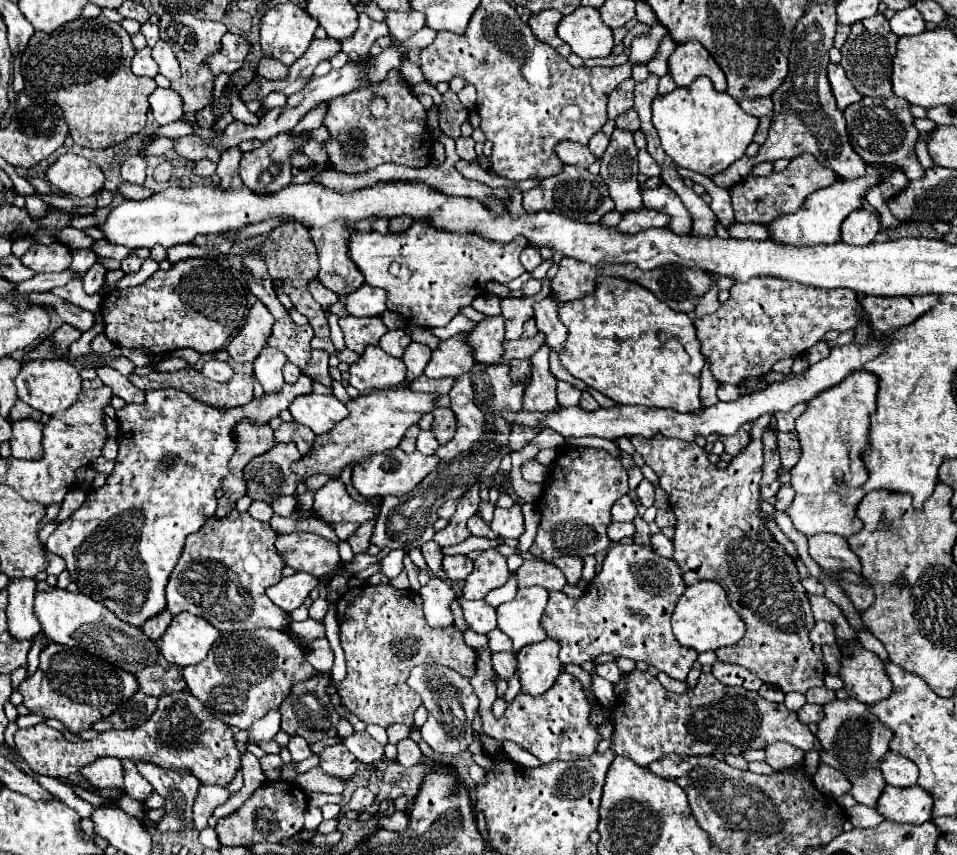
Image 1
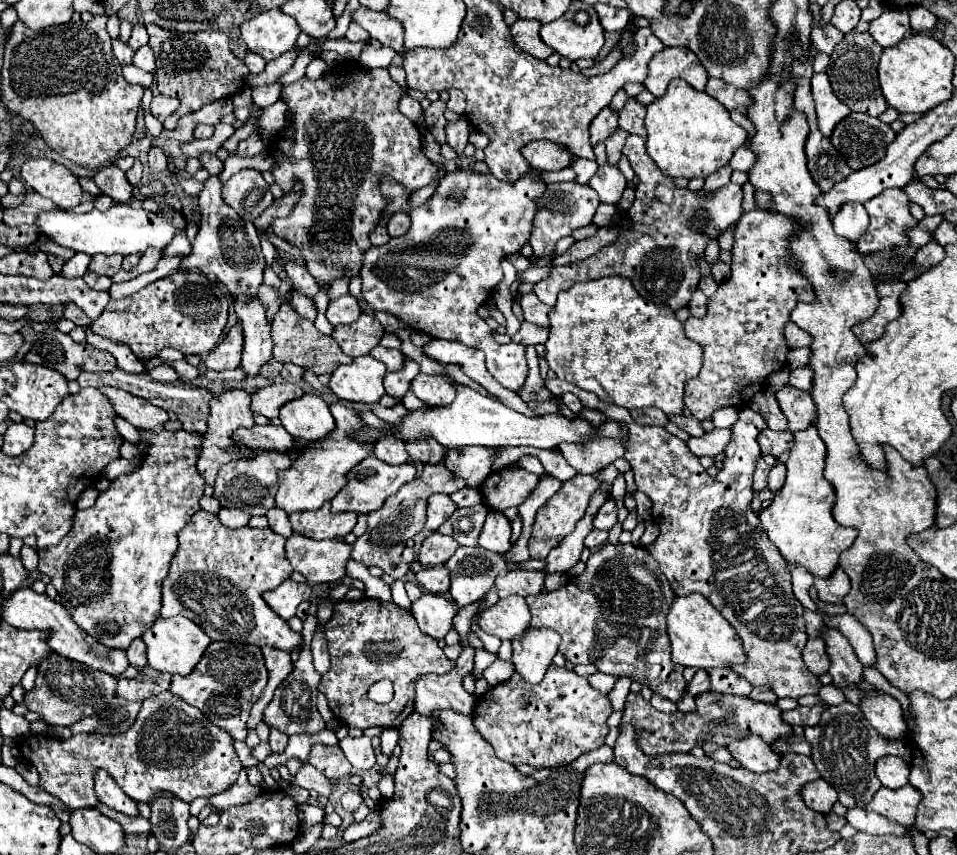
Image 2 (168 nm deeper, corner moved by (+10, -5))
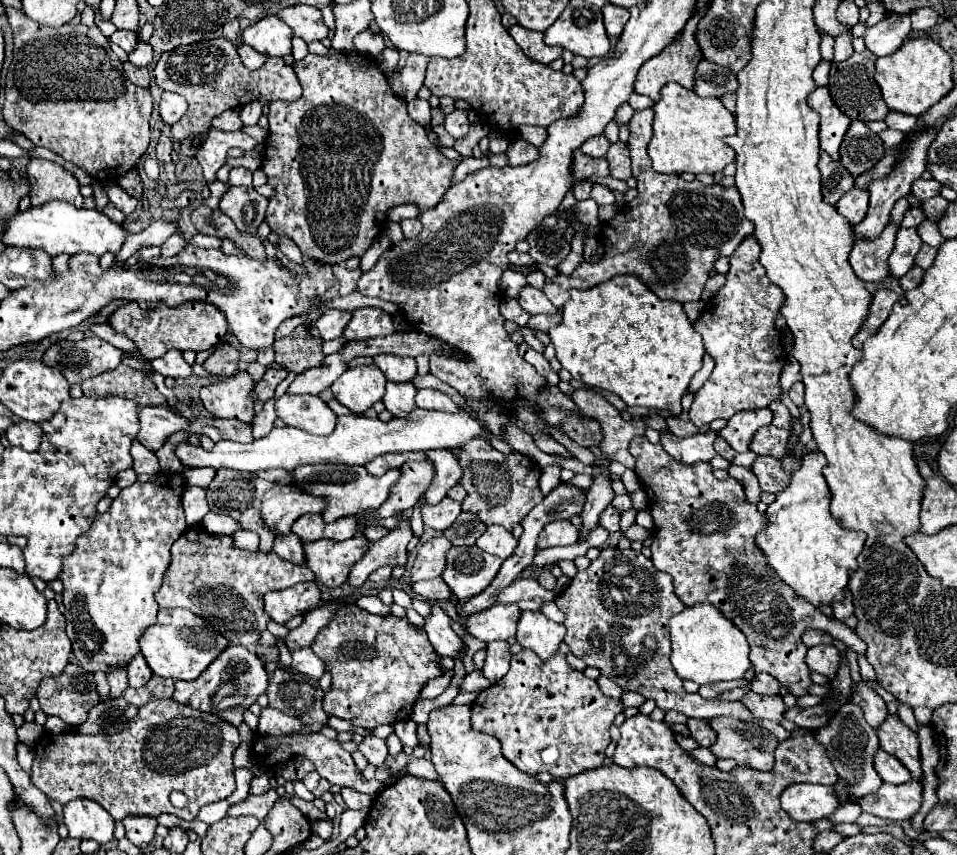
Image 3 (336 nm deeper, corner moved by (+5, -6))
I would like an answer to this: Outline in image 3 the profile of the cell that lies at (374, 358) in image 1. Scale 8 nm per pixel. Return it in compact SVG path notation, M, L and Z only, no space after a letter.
M357 366L357 368L347 368L333 384L333 396L353 410L355 414L363 414L367 408L371 408L377 400L383 398L385 394L385 384L387 378L385 374L375 366Z

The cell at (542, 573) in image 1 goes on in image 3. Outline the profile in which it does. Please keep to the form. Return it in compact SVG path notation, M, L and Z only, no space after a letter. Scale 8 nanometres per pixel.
M517 578L513 584L509 584L501 594L501 604L517 604L521 610L541 610L541 604L547 600L553 600L557 594L543 588L533 578Z

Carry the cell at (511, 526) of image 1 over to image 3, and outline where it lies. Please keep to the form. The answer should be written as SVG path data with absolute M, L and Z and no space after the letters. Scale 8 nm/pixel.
M495 524L495 526L489 526L487 532L477 540L477 546L483 552L499 556L501 560L507 560L517 546L517 538L511 534L511 530Z

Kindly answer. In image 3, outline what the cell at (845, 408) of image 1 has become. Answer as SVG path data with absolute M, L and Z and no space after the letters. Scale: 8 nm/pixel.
M809 452L801 458L801 466L799 470L791 474L789 486L777 492L775 502L769 504L765 512L767 524L757 534L757 546L761 546L761 550L765 552L769 566L781 576L781 580L785 580L793 590L797 590L797 594L801 594L813 606L831 604L833 600L843 598L843 588L849 582L849 572L857 568L857 556L861 554L865 544L865 532L849 532L837 526L837 520L833 520L829 510L829 504L831 504L829 486L825 484L825 478L821 472L823 466L825 466L823 452Z

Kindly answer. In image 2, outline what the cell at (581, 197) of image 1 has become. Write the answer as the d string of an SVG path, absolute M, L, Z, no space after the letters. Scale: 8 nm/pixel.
M552 183L548 185L544 197L538 201L538 213L534 217L534 229L530 237L530 245L534 249L536 257L550 255L554 251L556 241L570 235L574 229L586 227L592 223L592 217L600 205L600 199L596 191L592 191L588 185L578 183Z

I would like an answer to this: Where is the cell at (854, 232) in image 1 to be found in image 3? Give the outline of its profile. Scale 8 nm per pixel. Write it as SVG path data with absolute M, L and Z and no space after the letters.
M851 188L839 202L837 202L837 212L843 214L849 224L859 224L867 216L869 208L869 192L861 192L859 188Z

